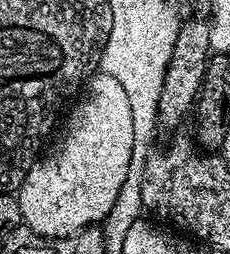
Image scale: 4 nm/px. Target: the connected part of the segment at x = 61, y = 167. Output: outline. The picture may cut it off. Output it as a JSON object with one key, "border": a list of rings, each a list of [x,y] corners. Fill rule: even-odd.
{"border":[[[105,74],[95,80],[90,100],[74,113],[68,139],[61,151],[54,159],[34,168],[30,178],[17,189],[22,224],[36,234],[51,238],[72,236],[83,228],[101,225],[116,202],[116,194],[120,194],[120,186],[124,186],[124,178],[128,178],[128,162],[132,162],[132,110],[128,107],[128,94],[124,94],[124,86],[120,86],[116,78]]]}

